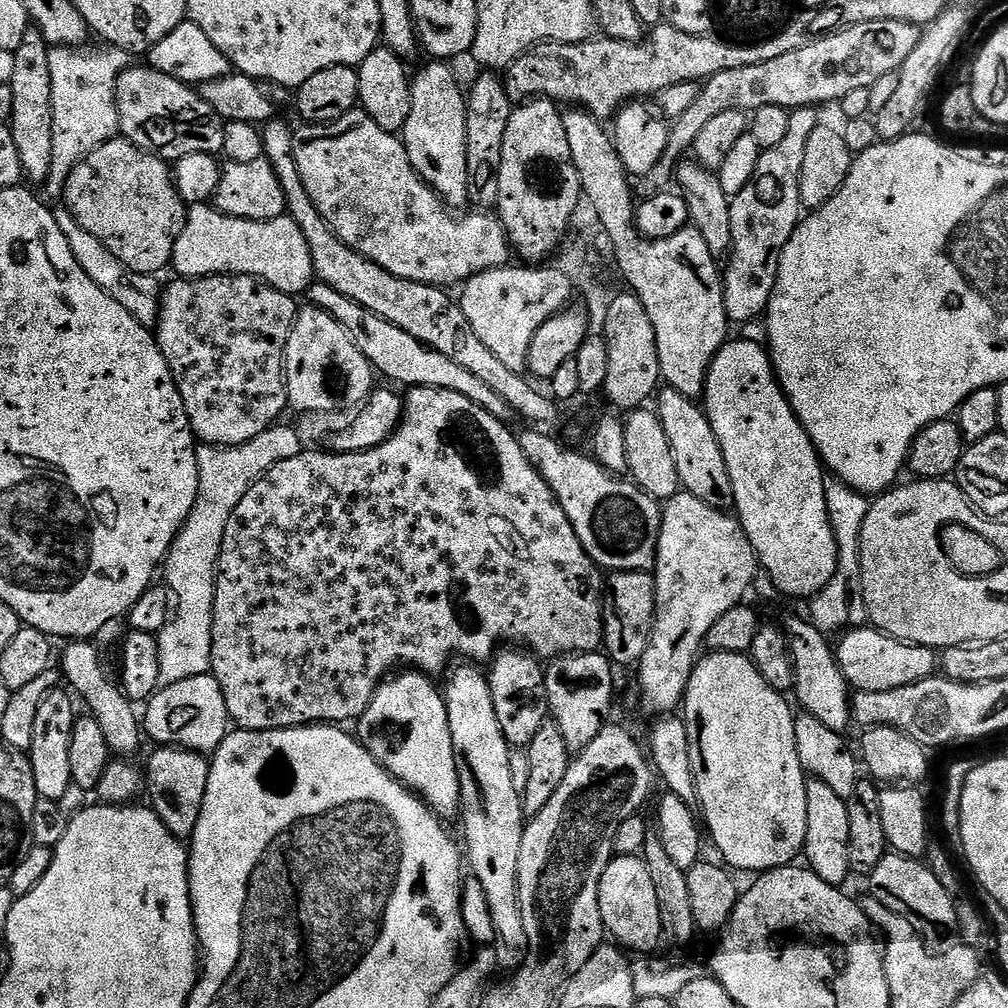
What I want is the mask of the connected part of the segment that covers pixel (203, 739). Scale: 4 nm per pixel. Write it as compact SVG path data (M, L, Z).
M211 674L186 678L186 682L174 682L174 686L160 688L147 701L145 708L148 709L142 712L142 728L147 739L149 736L156 746L211 754L230 731L226 698Z

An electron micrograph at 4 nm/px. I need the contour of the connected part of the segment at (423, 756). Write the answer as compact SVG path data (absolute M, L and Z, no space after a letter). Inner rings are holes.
M404 670L391 678L385 679L380 689L374 694L366 714L358 721L359 739L387 772L399 780L405 788L411 788L425 804L441 818L457 815L460 812L460 775L454 758L454 742L450 738L450 722L444 698L439 687L431 684L425 673L415 670Z

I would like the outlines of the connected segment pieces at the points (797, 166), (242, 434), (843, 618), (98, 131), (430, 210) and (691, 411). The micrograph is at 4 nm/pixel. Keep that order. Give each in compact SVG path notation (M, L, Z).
M815 107L794 108L790 111L790 127L786 139L778 146L763 149L758 158L754 178L746 182L746 190L731 197L730 234L732 250L723 269L724 309L733 325L748 324L765 315L776 285L778 262L786 242L802 219L800 175L802 158L806 158L806 142L810 134L821 127L822 120Z
M200 276L197 280L173 281L160 297L160 317L156 319L154 335L182 394L192 434L200 444L226 448L250 442L273 427L284 408L286 412L289 407L284 355L296 321L297 301L252 276Z
M835 478L825 479L824 489L826 490L826 510L830 514L832 529L840 547L840 557L834 578L817 596L811 597L810 619L812 625L822 633L843 634L854 628L865 627L869 623L860 577L860 539L862 538L862 522L866 522L870 500L865 493L855 492L850 485Z
M115 46L92 47L49 47L48 50L54 114L54 155L50 158L50 174L42 186L42 192L49 201L59 201L63 197L66 182L78 162L98 150L98 146L117 139L120 132L116 83L124 69L129 67L130 56Z
M353 110L342 114L342 118L332 120L329 124L304 124L300 128L297 127L292 141L294 142L294 162L298 162L298 174L302 178L302 186L306 186L306 194L310 194L310 202L314 202L314 206L318 206L318 214L322 214L322 218L326 218L326 222L332 227L334 234L338 234L338 238L342 238L342 242L346 242L346 246L350 246L358 254L370 258L370 262L382 266L382 270L390 270L390 274L403 280L433 284L436 288L447 289L452 286L448 284L463 285L464 281L472 276L477 276L479 272L485 272L491 268L502 268L509 263L508 235L504 233L499 219L484 210L471 210L472 212L465 211L460 214L465 214L465 216L460 216L455 220L452 217L455 215L450 211L448 205L414 170L414 166L404 149L403 139L399 135L382 130L382 126L378 126L378 122L374 122L374 118L370 118L363 110Z
M670 387L659 393L659 400L658 415L662 430L666 430L666 438L670 438L670 454L674 454L674 466L678 466L681 489L698 498L698 502L706 502L706 506L721 510L735 509L734 482L730 482L730 470L726 470L722 446L718 446L718 438L714 438L714 430L703 407L695 399Z

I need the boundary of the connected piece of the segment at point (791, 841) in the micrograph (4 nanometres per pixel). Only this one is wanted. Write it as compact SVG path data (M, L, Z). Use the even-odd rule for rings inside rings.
M713 652L701 655L696 661L696 668L690 674L688 688L684 691L682 701L682 719L686 726L686 738L690 738L690 766L694 766L694 782L696 783L696 804L702 813L702 824L712 835L712 840L716 843L716 848L720 851L719 859L723 861L729 869L741 868L744 872L751 874L763 874L771 872L774 868L786 868L793 863L795 856L799 857L804 851L806 842L806 773L800 755L796 749L798 733L796 733L796 720L792 717L793 705L787 704L785 697L766 678L762 678L760 671L755 668L751 659L743 652Z

